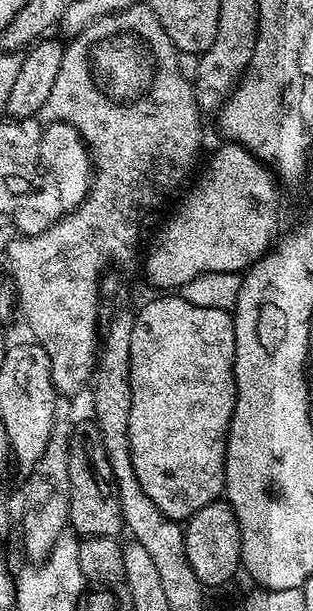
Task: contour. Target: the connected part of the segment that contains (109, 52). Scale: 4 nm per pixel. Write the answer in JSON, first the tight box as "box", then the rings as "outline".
{"box":[82,25,162,109],"outline":[[[122,25],[112,31],[106,31],[102,37],[86,45],[86,53],[82,57],[86,59],[90,85],[112,89],[124,109],[132,109],[134,105],[150,99],[162,75],[162,49],[156,47],[152,37],[144,35],[136,27]]]}

